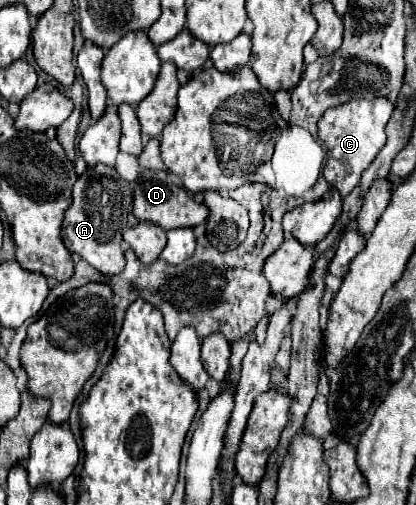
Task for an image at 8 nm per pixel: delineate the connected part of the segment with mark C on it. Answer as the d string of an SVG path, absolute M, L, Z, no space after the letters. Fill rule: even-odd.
M388 97L352 99L350 103L328 109L318 121L318 135L328 145L328 159L322 173L342 197L358 185L362 171L370 167L380 149L386 145L386 123L390 121L392 111L394 103Z

